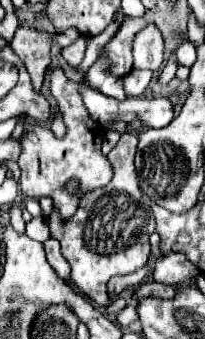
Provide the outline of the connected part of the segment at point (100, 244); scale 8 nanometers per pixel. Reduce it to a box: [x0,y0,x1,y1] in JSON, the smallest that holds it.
[49,132,155,306]

